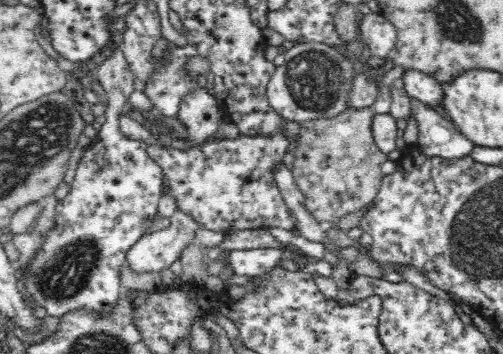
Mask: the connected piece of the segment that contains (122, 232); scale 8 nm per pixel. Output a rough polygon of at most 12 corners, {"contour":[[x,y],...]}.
{"contour":[[120,47],[96,66],[106,121],[22,285],[56,317],[107,312],[164,183],[115,116]]}

